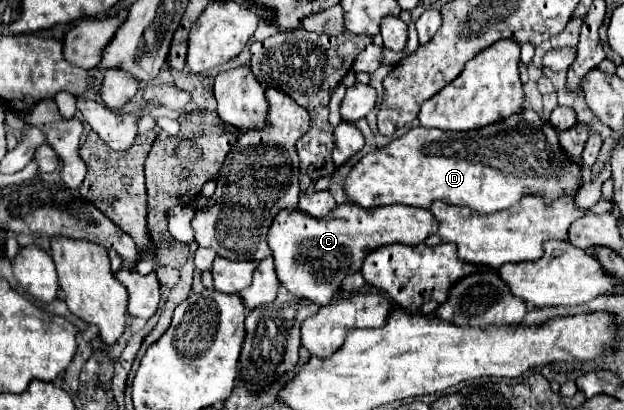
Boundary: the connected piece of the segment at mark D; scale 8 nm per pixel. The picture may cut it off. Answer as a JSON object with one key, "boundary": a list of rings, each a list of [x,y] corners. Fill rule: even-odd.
{"boundary":[[[524,110],[506,120],[470,132],[444,132],[422,126],[412,128],[404,136],[392,140],[388,146],[376,148],[374,152],[358,160],[344,178],[342,188],[348,200],[364,210],[388,204],[430,208],[432,202],[442,200],[446,204],[470,206],[476,212],[488,214],[510,208],[522,198],[522,194],[542,194],[546,202],[558,198],[562,192],[574,194],[582,186],[582,182],[584,170],[578,164],[566,160],[566,154],[558,144],[558,132],[550,128],[550,124],[536,112]]]}

